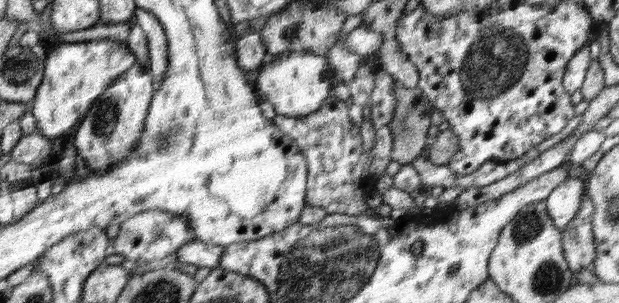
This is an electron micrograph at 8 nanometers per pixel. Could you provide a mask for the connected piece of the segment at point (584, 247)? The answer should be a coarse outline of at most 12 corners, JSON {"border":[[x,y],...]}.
{"border":[[584,191],[579,211],[562,231],[563,252],[576,270],[596,258],[592,214]]}

